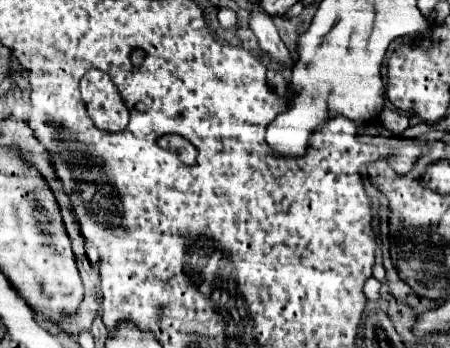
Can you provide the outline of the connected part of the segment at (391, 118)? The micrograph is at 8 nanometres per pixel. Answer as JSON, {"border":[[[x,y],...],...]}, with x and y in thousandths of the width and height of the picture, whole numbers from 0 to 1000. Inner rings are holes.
{"border":[[[851,313],[842,339],[849,359],[878,385],[891,385],[909,365],[909,339],[880,316]]]}

